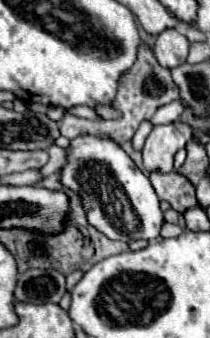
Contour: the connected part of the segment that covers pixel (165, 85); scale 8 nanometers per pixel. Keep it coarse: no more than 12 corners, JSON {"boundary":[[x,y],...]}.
{"boundary":[[145,42],[111,102],[121,118],[65,112],[61,134],[133,138],[143,120],[177,100],[171,70]]}

